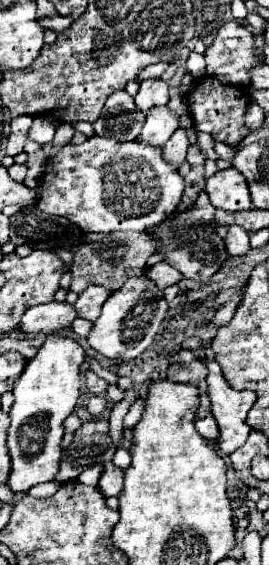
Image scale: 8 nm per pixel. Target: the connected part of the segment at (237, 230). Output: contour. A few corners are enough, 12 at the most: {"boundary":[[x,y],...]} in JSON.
{"boundary":[[238,225],[228,227],[224,243],[230,255],[246,255],[250,237]]}

